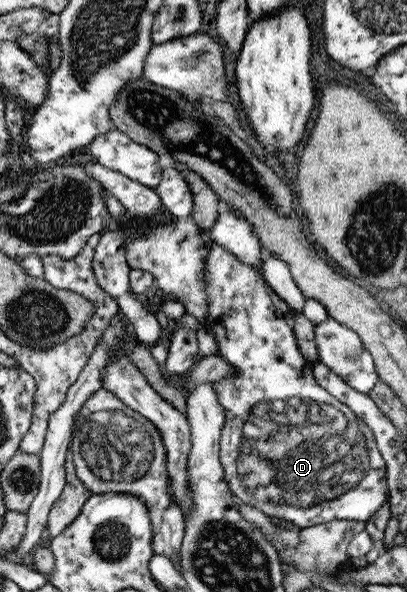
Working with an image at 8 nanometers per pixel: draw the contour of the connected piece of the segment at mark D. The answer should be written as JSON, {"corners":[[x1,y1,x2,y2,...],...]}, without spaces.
{"corners":[[213,244,211,252,204,266,206,274,205,291,207,291,207,315,202,324,207,332,211,332,219,351,217,356,225,364,231,364,233,371,214,382,214,389,219,402,226,410,226,422,220,437,220,463,223,465,225,478,232,494,237,500,261,510,267,516,290,527,304,529,333,520,366,522,377,512,378,508,389,498,388,482,386,479,386,464,382,459,373,432,364,424,363,420,353,414,352,410,331,396,322,386,317,384,313,374,313,362,303,358,293,334,295,315,299,314,291,306,287,306,275,291,271,289,262,277,259,269,249,263,241,262,234,254,225,250,224,246]]}

